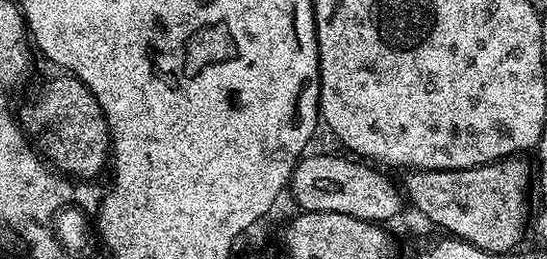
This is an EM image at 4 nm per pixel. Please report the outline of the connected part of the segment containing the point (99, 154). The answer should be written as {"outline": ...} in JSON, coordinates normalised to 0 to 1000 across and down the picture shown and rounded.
{"outline":[[[106,286],[91,305],[71,340],[64,378],[42,394],[29,456],[73,602],[108,668],[161,695],[196,645],[203,575],[197,467],[177,378],[141,301]]]}

